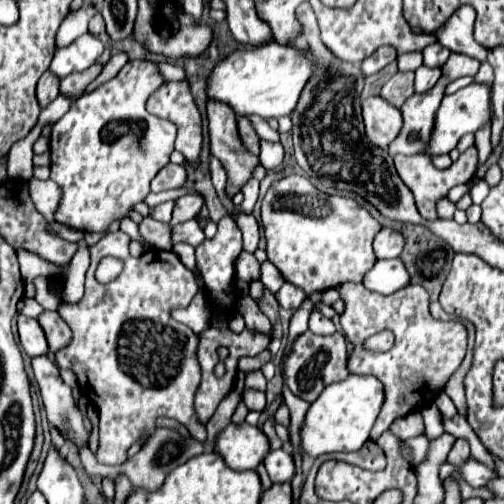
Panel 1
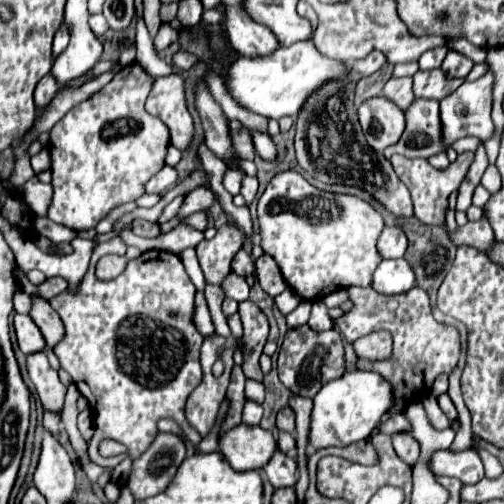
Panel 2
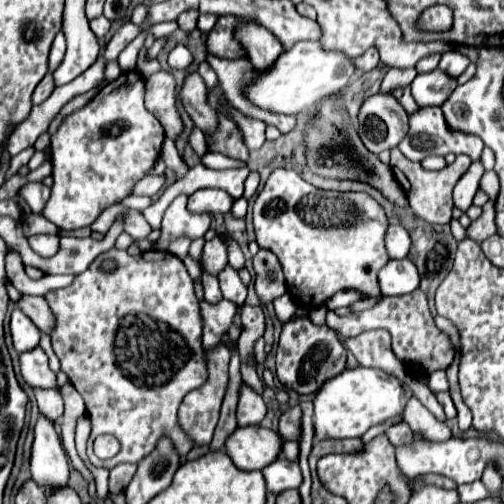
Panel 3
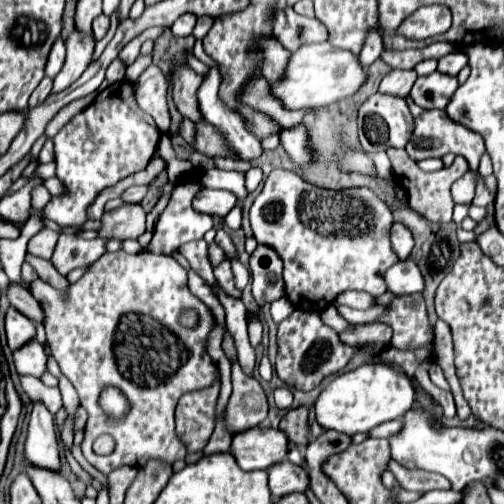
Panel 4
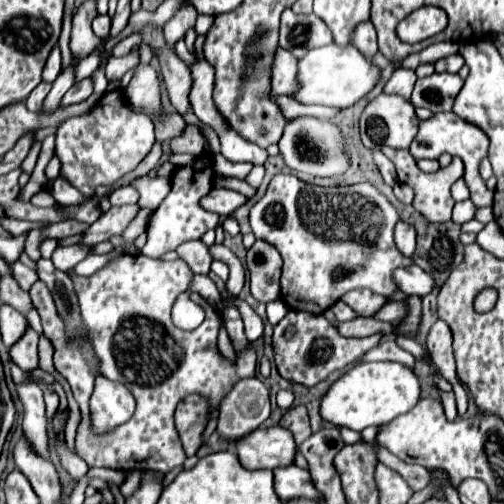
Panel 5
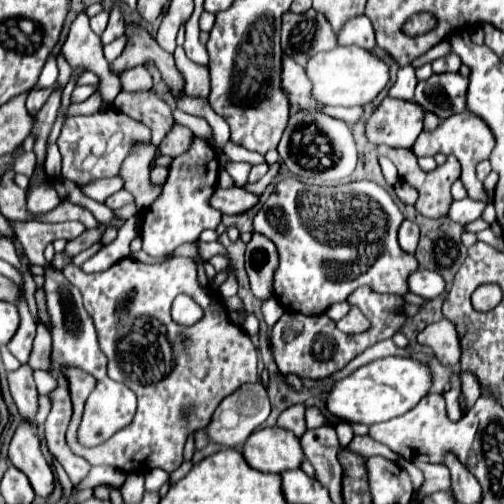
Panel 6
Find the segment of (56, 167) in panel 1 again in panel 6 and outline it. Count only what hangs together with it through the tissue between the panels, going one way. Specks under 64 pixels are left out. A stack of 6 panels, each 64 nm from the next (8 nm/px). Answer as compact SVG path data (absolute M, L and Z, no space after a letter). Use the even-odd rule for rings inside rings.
M96 112L88 116L88 122L82 116L70 116L64 122L62 134L58 138L58 148L62 154L62 176L76 184L88 184L96 178L116 176L132 146L132 140L150 140L150 132L144 128L144 124L122 116L122 112Z

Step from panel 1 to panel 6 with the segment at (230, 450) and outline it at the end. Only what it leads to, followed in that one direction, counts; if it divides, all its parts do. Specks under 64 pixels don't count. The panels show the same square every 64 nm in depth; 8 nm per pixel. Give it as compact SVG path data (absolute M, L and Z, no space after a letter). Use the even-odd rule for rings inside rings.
M276 426L252 432L242 448L242 454L252 468L272 474L296 470L304 460L300 440L292 432Z

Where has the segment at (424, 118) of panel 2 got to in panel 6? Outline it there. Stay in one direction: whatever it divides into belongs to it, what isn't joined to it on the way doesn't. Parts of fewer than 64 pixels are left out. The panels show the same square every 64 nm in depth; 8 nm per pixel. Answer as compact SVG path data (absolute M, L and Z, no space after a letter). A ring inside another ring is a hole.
M464 112L464 114L450 116L448 120L442 120L438 130L434 130L434 132L422 132L418 136L416 144L412 146L412 152L416 156L434 156L438 152L454 154L460 160L461 176L459 179L464 184L468 197L489 203L491 200L486 196L482 182L476 178L476 164L484 158L490 158L490 152L494 146L496 146L496 140L494 140L490 126L484 120L480 120L480 116L476 116L474 112Z

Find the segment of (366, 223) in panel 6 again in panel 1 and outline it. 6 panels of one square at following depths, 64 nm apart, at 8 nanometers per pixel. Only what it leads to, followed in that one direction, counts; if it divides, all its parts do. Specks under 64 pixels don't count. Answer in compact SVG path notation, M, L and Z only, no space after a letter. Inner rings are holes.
M290 174L276 180L264 200L262 200L262 224L266 236L268 260L280 270L286 282L302 288L306 296L314 292L324 292L338 288L344 282L362 282L366 272L376 264L376 254L372 248L376 232L380 232L380 222L356 200L344 196L330 196L320 192L310 184L308 178L300 174Z

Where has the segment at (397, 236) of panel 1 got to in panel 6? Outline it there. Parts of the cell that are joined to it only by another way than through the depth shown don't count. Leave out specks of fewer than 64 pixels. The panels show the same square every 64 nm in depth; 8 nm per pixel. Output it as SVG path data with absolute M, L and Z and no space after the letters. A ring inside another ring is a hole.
M404 220L402 226L400 226L400 230L398 230L400 248L402 248L404 252L414 254L414 252L416 252L418 238L420 238L420 228L418 228L418 224L412 222L412 220Z

